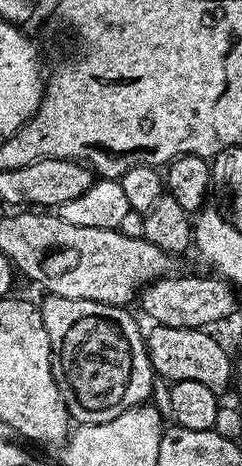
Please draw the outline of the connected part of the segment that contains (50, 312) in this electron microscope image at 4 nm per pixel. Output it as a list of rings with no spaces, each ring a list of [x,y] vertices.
[[[47,296],[44,299],[39,311],[51,345],[53,376],[68,415],[76,423],[96,426],[109,420],[117,420],[117,416],[121,416],[123,410],[144,405],[155,382],[157,383],[157,375],[151,369],[144,331],[142,329],[139,331],[139,322],[130,314],[132,311],[121,306],[101,304],[97,300],[73,300],[54,296]]]

